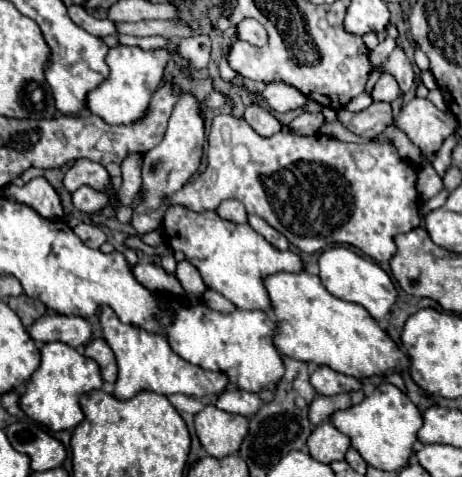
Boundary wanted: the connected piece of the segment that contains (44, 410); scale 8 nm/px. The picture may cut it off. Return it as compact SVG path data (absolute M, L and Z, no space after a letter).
M44 343L44 347L40 349L40 367L26 383L18 405L30 419L50 427L50 431L74 429L84 419L78 405L80 395L100 389L102 383L104 381L100 377L100 367L96 361L80 355L74 347L68 347L66 343Z

